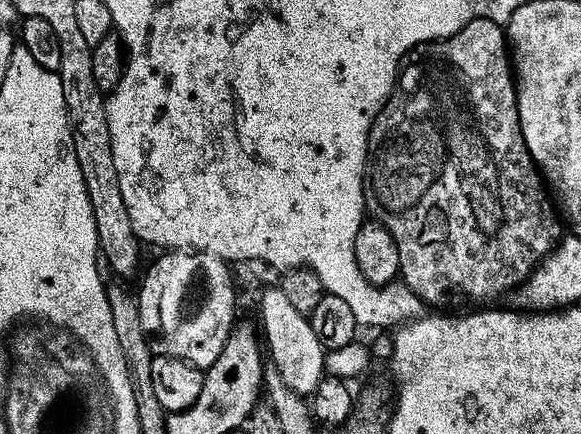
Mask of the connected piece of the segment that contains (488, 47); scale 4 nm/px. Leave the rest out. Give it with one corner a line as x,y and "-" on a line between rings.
472,19
463,25
463,29
448,35
446,39
435,39
416,48
408,62
400,68
396,87
371,125
369,153
365,160
367,207
372,218
390,231
399,249
400,282
410,287
425,305
441,303
452,295
466,295
469,299
497,299
504,291
505,294
512,292
513,288
521,286
532,275
537,264
557,246
563,235
562,220
553,219
552,213
545,208
545,191
547,187
543,176
523,141
519,125
517,85
511,66
511,52
507,46
506,28
490,19

